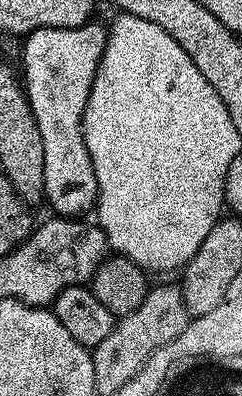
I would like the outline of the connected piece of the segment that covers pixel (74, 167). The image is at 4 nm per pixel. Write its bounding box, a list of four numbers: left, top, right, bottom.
[22,21,108,217]

